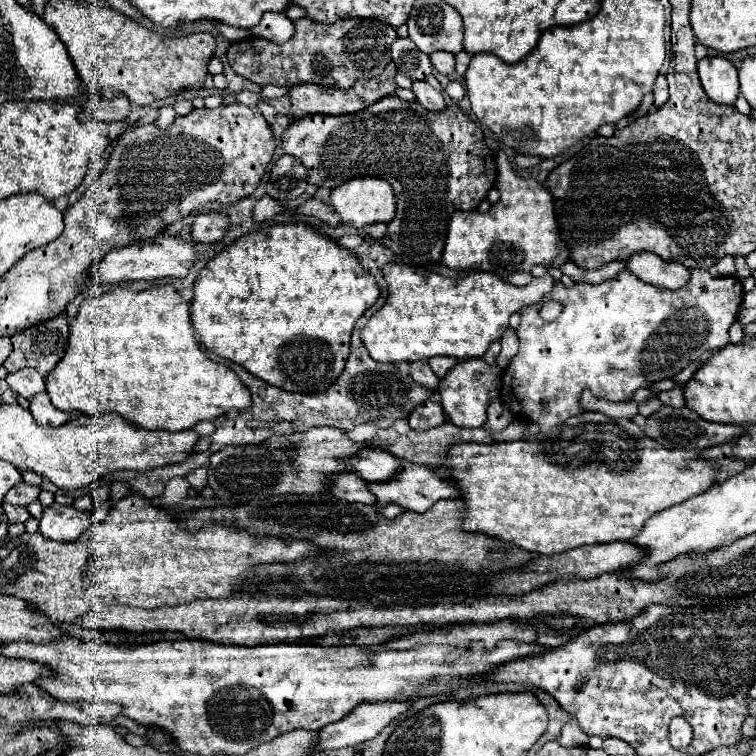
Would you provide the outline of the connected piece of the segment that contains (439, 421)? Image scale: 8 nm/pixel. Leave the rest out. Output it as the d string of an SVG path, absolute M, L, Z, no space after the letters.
M427 399L427 403L421 403L409 415L409 425L415 431L427 431L431 427L443 425L445 421L447 421L447 417L445 417L441 403L433 401L433 399Z

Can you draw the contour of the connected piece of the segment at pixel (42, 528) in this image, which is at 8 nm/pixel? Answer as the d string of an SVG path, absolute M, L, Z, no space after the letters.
M59 503L45 507L43 517L39 519L39 533L47 535L53 541L71 541L73 543L75 539L83 537L83 531L87 531L87 527L91 527L91 513L89 511L79 511L75 507L59 505Z

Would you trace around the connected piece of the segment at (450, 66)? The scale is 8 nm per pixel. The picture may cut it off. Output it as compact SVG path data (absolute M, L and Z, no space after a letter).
M435 51L429 57L431 57L433 67L441 75L453 75L455 73L455 55L451 55L449 51Z

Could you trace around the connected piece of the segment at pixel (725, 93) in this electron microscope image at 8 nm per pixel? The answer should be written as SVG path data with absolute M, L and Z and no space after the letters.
M721 55L703 57L697 63L697 71L701 85L713 103L735 105L735 99L739 95L739 79L737 69L729 59Z

